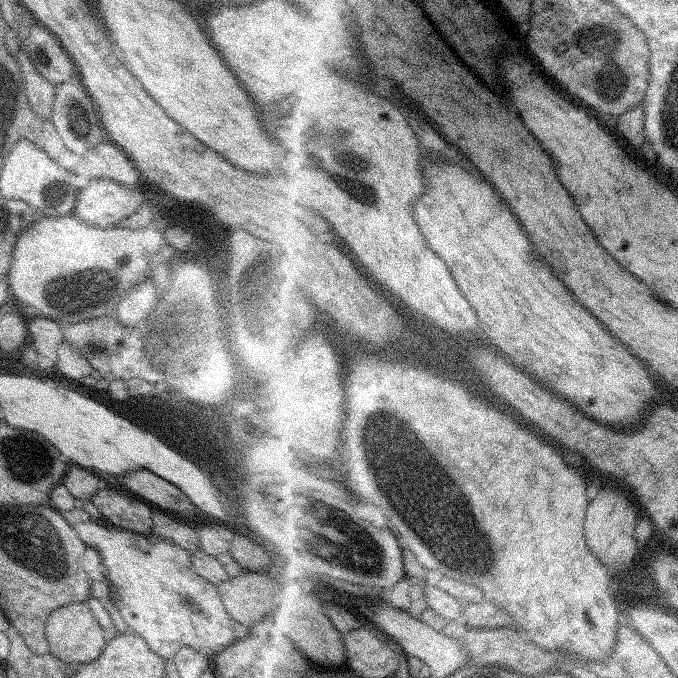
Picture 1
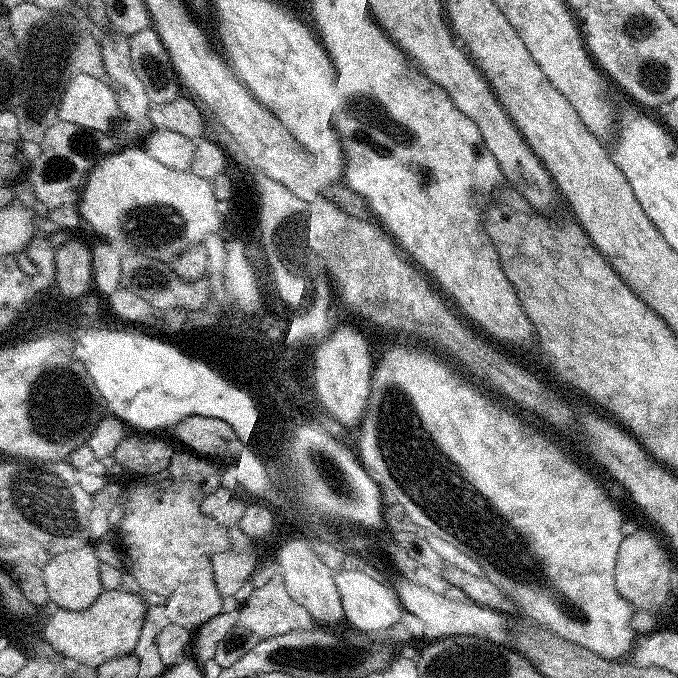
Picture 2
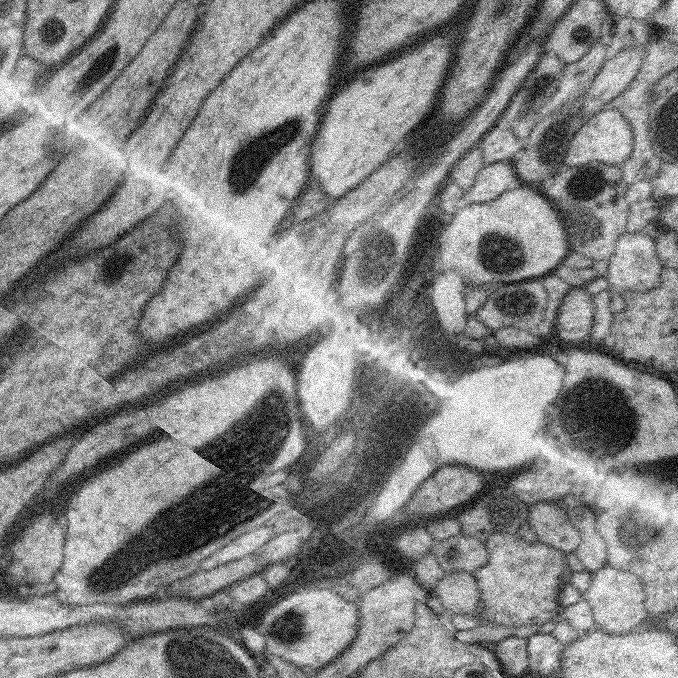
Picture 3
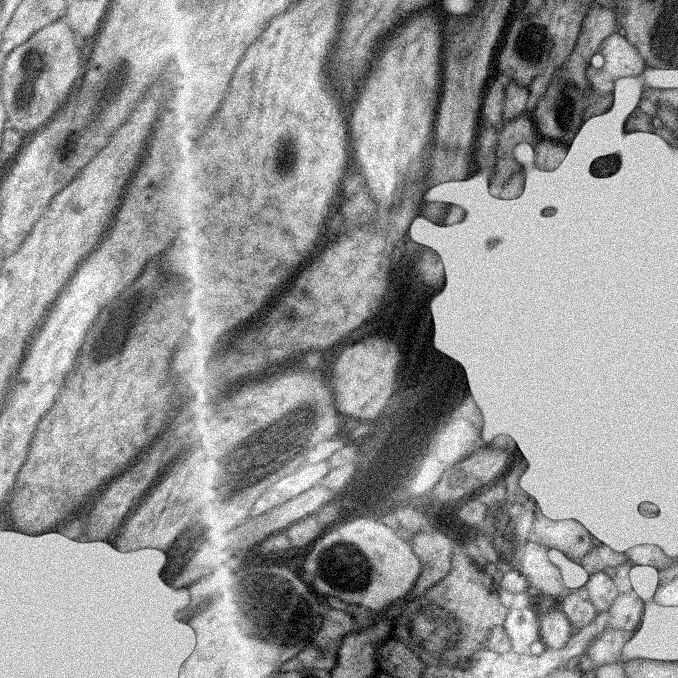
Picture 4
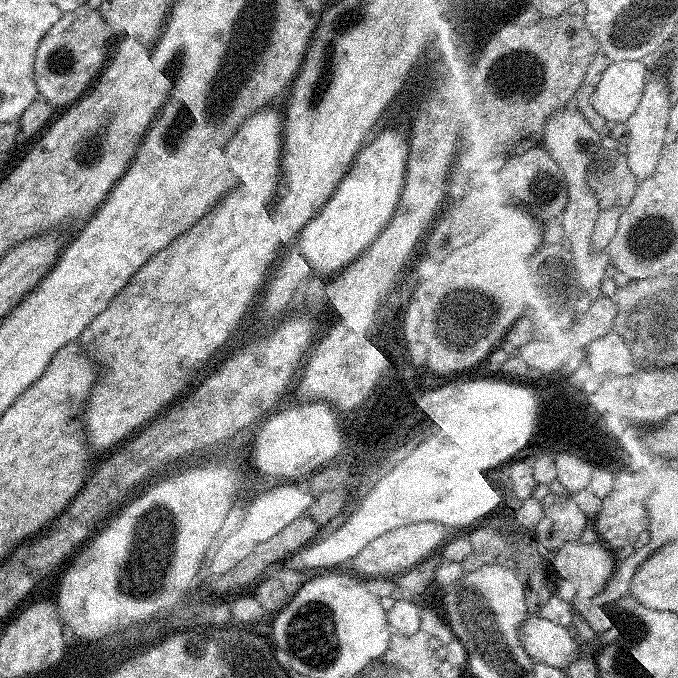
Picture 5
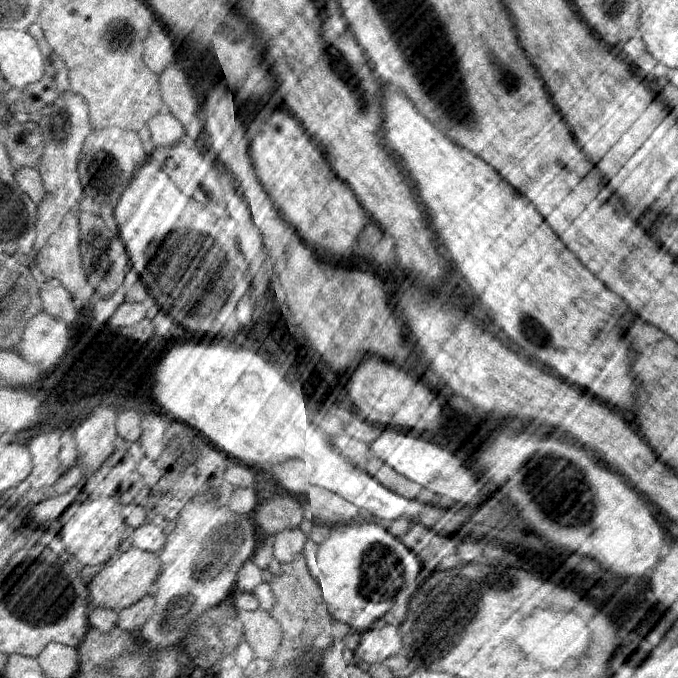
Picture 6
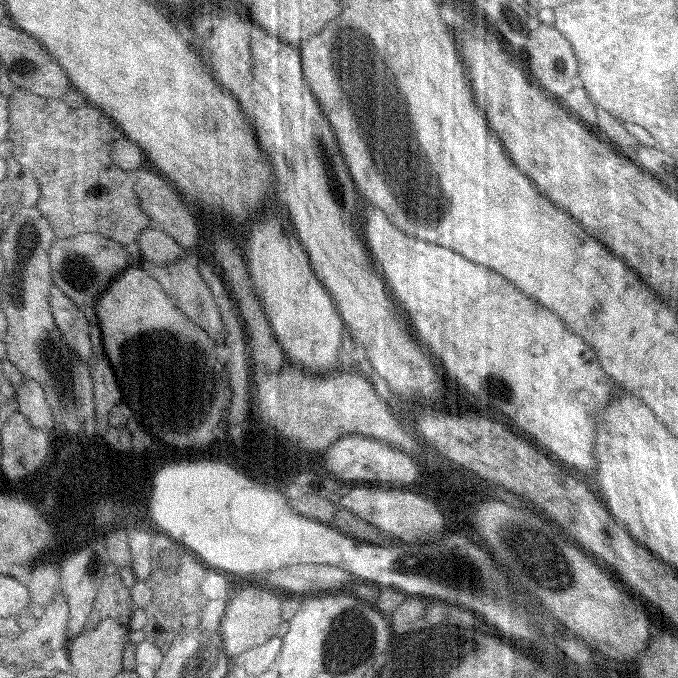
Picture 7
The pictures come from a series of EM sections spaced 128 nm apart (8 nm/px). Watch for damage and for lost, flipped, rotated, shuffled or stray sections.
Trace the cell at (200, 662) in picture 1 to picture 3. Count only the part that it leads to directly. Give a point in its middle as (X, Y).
(512, 654)

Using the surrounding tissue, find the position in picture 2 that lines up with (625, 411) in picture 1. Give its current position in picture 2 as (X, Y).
(671, 429)

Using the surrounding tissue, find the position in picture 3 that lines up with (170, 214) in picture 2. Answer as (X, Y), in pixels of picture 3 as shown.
(499, 232)

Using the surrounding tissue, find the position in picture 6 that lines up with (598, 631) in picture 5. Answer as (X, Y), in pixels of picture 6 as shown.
(92, 563)

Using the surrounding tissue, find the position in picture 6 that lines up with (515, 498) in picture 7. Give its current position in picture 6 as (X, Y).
(558, 447)

